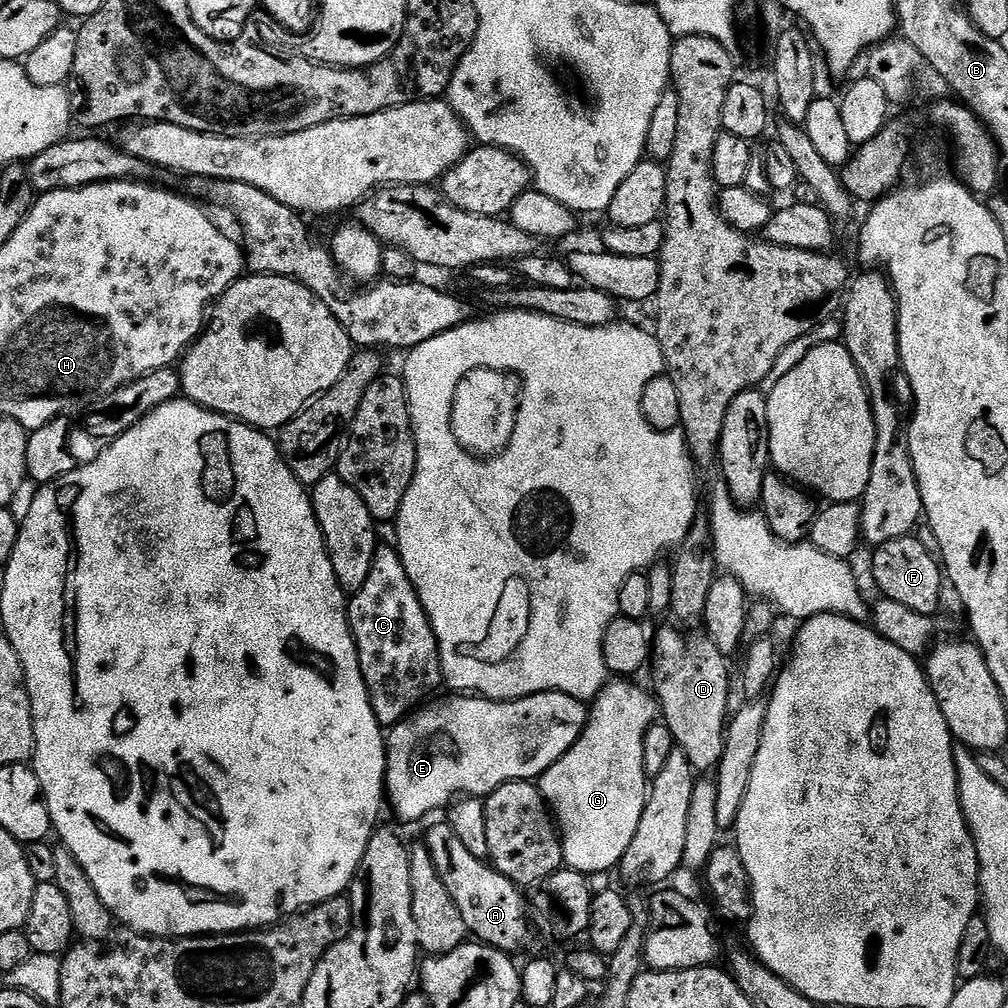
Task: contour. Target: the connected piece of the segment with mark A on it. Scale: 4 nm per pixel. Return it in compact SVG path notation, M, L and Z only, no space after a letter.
M440 822L429 830L426 847L434 858L434 866L438 866L438 878L442 878L446 890L450 890L450 898L454 898L454 906L458 906L469 933L481 944L515 953L515 948L528 936L530 908L526 896L520 893L523 891L491 863L474 858L474 854L458 842L458 834L454 834L447 822Z

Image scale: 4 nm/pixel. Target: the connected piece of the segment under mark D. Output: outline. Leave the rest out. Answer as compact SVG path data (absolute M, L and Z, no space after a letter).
M679 627L676 628L664 628L660 633L655 633L654 639L650 644L650 669L652 668L652 685L650 685L651 691L654 693L654 699L658 705L659 715L662 717L662 722L670 730L672 735L673 745L679 751L684 753L685 758L688 760L688 765L692 768L693 773L696 774L712 774L716 769L720 767L720 759L724 753L724 733L726 731L726 725L730 719L730 708L728 712L728 664L729 661L725 657L721 656L718 649L714 646L714 642L708 639L707 635L699 634L700 636L687 636L684 631Z

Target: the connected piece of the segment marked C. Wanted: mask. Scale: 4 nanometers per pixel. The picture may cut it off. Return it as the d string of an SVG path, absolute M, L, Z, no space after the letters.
M377 547L370 578L366 578L362 590L351 593L348 624L352 627L368 697L381 726L397 724L425 699L423 696L431 688L441 687L436 635L395 547Z

